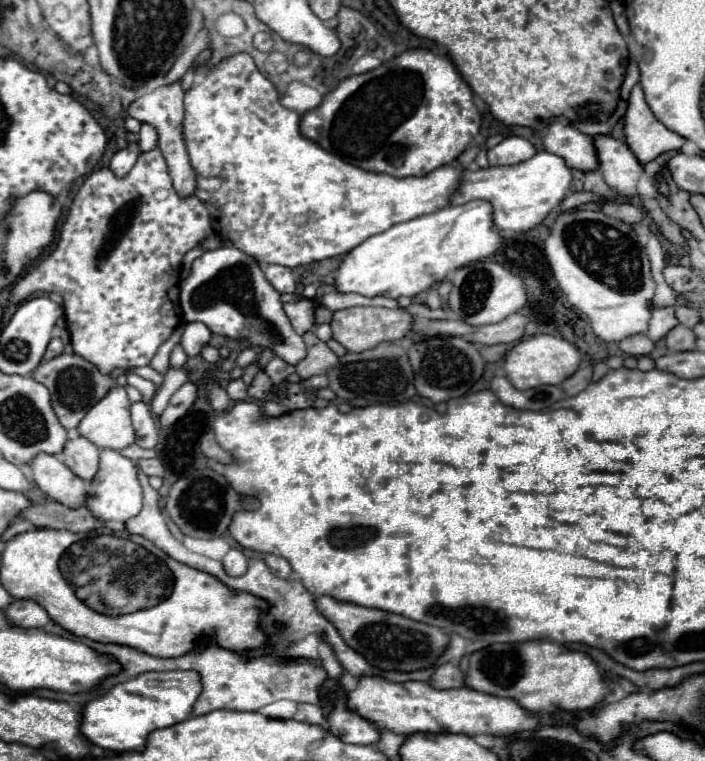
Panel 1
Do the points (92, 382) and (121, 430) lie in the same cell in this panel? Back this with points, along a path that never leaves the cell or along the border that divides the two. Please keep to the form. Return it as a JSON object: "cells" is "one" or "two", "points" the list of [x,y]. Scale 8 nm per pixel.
{"cells":"two","points":[[79,426],[85,414],[99,400],[102,400],[115,384]]}

